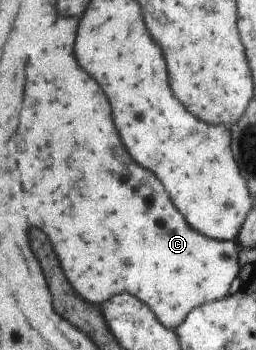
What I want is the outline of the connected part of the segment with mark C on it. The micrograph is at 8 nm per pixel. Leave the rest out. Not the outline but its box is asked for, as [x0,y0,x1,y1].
[16,17,240,331]

